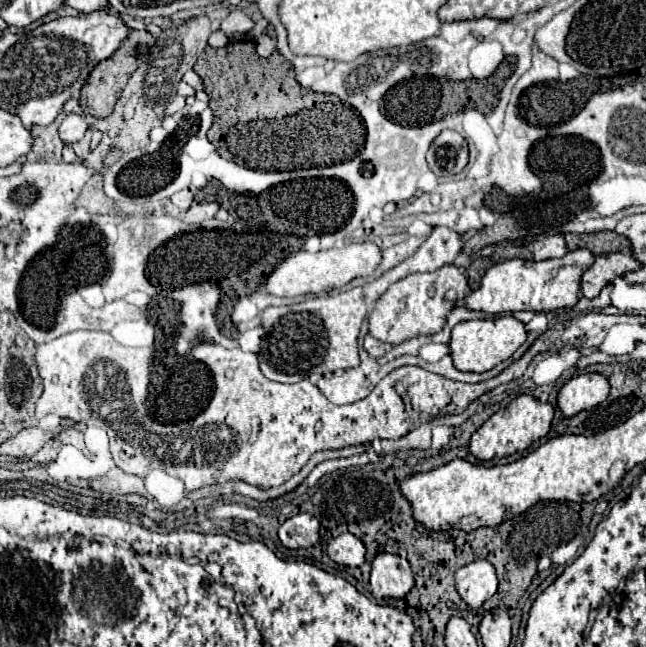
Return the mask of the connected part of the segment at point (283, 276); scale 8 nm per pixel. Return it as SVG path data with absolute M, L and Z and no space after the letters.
M340 231L309 235L298 253L286 257L264 281L264 291L276 297L298 297L298 295L322 295L338 289L354 277L368 277L380 263L380 249L374 243L352 243L342 237Z

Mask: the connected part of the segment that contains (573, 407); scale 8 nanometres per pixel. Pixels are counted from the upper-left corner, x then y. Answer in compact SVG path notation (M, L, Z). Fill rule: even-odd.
M586 373L572 377L558 393L558 407L566 417L602 403L610 393L610 383L600 373Z

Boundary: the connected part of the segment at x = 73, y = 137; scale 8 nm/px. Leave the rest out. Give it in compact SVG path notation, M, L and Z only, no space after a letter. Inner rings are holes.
M68 113L64 117L64 121L60 123L60 127L58 127L58 135L60 135L60 139L64 143L76 143L76 141L80 141L84 137L86 129L88 129L88 123L84 121L84 117Z

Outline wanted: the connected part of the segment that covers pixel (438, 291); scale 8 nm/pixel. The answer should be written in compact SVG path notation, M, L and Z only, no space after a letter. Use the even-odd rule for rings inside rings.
M444 265L432 273L412 273L392 283L374 303L374 309L368 315L368 333L390 345L400 345L418 335L432 335L444 327L448 311L466 297L466 287L466 277L454 265Z

